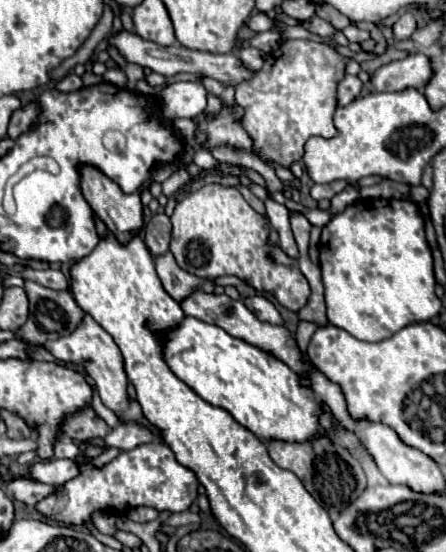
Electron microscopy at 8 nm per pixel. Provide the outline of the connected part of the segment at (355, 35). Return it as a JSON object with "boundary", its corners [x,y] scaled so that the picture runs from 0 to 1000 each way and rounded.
{"boundary":[[[796,45],[774,49],[774,53],[769,53],[769,63],[774,63],[783,74],[800,74],[800,78],[827,71],[827,56],[809,56],[809,53],[800,53]]]}

